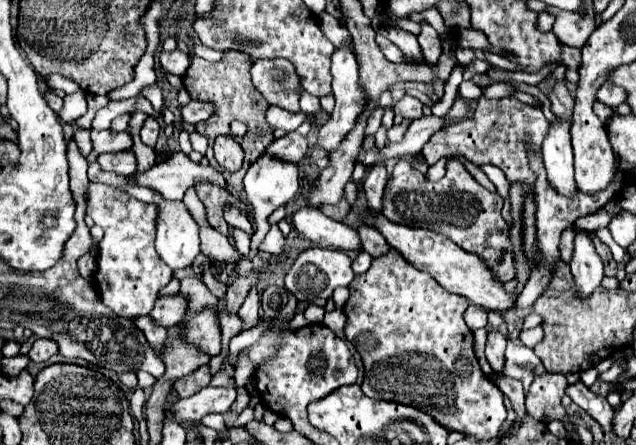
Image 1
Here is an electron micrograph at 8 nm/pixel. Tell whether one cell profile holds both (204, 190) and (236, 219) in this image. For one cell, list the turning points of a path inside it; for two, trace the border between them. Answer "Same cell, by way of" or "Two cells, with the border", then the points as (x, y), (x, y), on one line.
Two cells, with the border (232, 228), (227, 223), (227, 221), (225, 221), (224, 206), (239, 206), (240, 210), (242, 210), (244, 214), (249, 215)

